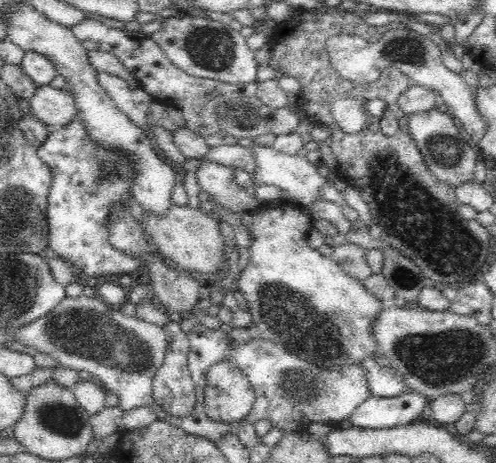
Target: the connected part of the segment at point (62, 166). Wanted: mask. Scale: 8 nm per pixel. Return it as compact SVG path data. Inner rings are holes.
M76 119L69 125L51 130L46 141L37 147L37 155L48 165L53 179L47 199L50 249L56 251L58 258L65 263L83 269L86 275L135 275L139 263L112 246L106 229L112 203L128 201L128 191L134 177L130 162L92 142L88 132Z

